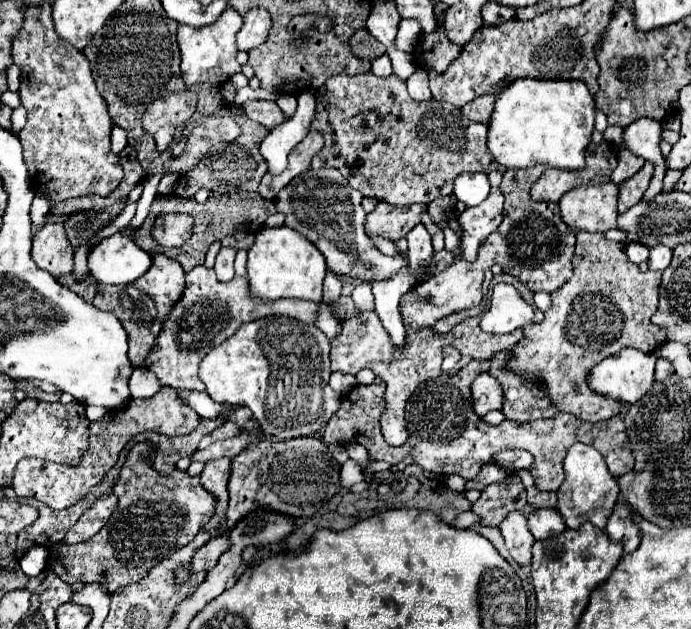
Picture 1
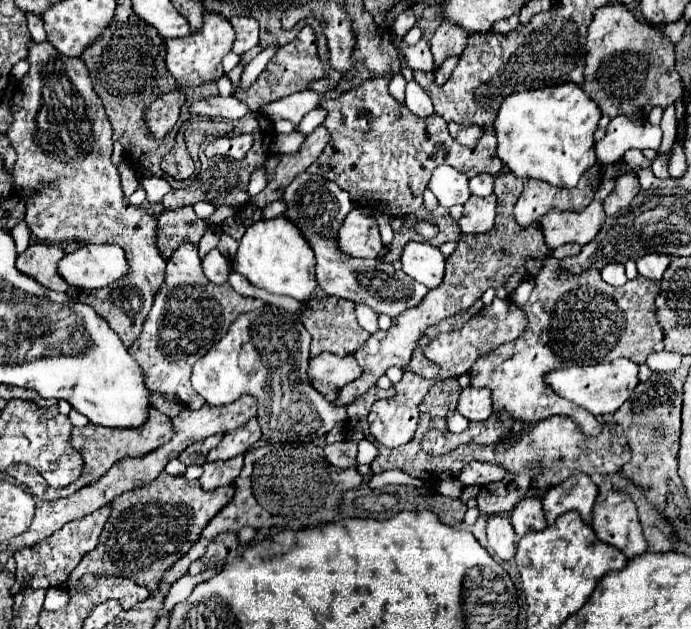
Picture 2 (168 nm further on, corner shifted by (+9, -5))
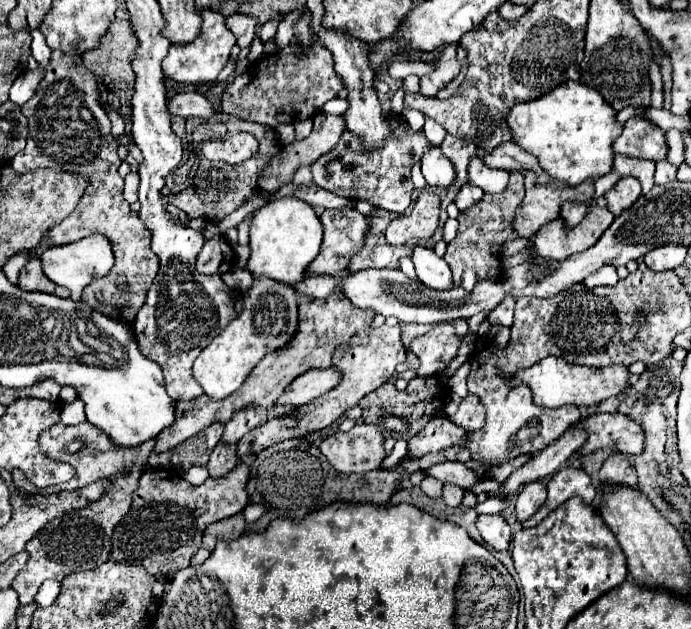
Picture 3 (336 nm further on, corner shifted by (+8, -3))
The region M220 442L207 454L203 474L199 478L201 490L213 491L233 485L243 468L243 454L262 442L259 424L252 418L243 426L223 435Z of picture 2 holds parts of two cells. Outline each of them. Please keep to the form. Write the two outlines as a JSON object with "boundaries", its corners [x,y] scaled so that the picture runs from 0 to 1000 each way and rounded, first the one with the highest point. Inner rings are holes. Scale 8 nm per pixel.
{"boundaries":[[[[369,665],[323,693],[321,703],[300,722],[297,736],[343,728],[343,725],[355,722],[356,717],[370,712],[373,709],[370,703],[375,706],[379,703],[378,684],[375,684],[375,674]]],[[[346,723],[343,725],[343,728],[336,728],[334,731],[297,736],[294,739],[294,754],[287,763],[291,779],[308,781],[313,777],[320,777],[320,774],[323,773],[337,771],[342,758],[347,755],[347,749],[350,749],[350,744],[352,723]]]]}

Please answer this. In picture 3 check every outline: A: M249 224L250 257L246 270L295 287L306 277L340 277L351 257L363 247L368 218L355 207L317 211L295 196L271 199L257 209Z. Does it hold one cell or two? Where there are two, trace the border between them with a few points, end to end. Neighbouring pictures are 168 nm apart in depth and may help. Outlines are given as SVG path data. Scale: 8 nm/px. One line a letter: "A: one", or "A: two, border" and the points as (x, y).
A: two, border (319, 212), (319, 219), (323, 228), (321, 243), (318, 253), (306, 266), (306, 276)

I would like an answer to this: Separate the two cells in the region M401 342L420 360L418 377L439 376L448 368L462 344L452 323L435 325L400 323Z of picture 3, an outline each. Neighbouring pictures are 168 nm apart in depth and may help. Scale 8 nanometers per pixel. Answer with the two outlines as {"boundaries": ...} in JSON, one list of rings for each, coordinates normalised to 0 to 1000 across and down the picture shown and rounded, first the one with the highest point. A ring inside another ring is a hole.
{"boundaries":[[[[579,514],[580,544],[583,544],[588,558],[592,556],[593,544],[603,534],[612,534],[621,528],[624,517],[605,515],[605,514]]],[[[632,514],[619,526],[599,537],[592,550],[609,577],[601,588],[605,599],[635,598],[648,585],[669,547],[669,536],[660,533],[654,514]]]]}

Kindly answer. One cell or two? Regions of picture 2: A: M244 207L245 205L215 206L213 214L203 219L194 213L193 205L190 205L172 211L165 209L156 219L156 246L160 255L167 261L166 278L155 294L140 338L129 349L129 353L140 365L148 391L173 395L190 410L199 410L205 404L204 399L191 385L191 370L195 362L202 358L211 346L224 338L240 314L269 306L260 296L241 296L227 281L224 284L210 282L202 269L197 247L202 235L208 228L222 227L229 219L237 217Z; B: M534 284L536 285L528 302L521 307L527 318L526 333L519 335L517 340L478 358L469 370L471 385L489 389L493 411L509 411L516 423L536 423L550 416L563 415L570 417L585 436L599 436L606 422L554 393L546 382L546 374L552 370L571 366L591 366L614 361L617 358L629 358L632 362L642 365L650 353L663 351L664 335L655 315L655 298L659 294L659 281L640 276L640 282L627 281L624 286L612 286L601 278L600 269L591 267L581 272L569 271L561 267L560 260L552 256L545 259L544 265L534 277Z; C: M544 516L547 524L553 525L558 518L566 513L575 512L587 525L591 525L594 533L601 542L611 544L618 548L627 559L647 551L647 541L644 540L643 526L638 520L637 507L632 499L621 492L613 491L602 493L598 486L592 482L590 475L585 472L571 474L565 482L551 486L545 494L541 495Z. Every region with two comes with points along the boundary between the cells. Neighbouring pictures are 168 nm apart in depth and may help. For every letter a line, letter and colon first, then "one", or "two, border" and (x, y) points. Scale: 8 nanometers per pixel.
A: two, border (196, 245), (189, 242), (181, 244), (172, 253), (168, 261)
B: one
C: two, border (599, 491), (593, 505), (591, 524)

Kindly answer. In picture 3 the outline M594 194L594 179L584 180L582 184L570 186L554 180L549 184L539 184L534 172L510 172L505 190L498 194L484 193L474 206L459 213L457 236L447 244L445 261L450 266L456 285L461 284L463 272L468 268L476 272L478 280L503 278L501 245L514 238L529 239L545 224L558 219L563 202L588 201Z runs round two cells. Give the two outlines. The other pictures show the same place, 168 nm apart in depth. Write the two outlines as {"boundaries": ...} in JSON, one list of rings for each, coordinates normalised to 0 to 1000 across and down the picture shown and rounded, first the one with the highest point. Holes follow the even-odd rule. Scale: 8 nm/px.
{"boundaries":[[[[742,272],[738,273],[734,296],[728,305],[700,307],[690,324],[664,339],[661,375],[651,388],[647,388],[647,402],[643,407],[660,453],[667,452],[670,432],[677,426],[683,426],[689,432],[692,445],[728,442],[729,428],[724,412],[725,390],[734,382],[748,378],[741,356],[758,308],[758,275]]],[[[764,272],[763,275],[758,275],[758,302],[758,315],[754,320],[750,334],[747,334],[741,361],[750,378],[766,380],[773,377],[784,359],[808,348],[815,321],[851,320],[860,308],[860,285],[845,286],[842,293],[834,293],[832,296],[825,296],[823,293],[816,293],[816,289],[806,286],[786,294],[780,293],[780,288],[776,286],[773,273]]]]}

